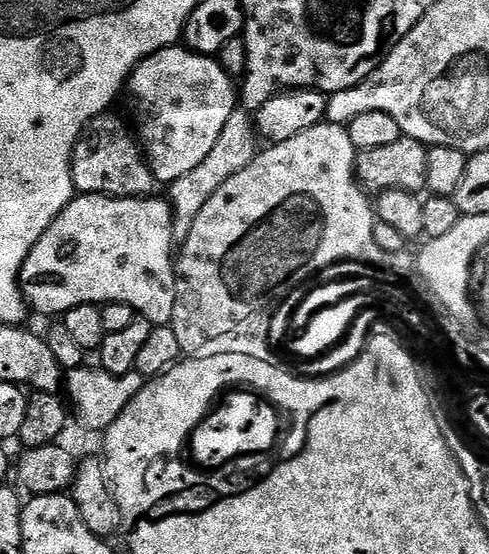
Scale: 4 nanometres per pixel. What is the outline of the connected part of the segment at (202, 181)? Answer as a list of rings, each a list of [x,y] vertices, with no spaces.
[[[237,111],[231,117],[226,131],[222,133],[217,147],[213,147],[213,151],[209,151],[209,156],[198,167],[193,167],[193,171],[189,171],[189,175],[181,175],[181,179],[170,182],[171,194],[169,197],[173,202],[176,238],[186,237],[187,232],[193,227],[193,219],[197,219],[201,207],[205,207],[205,203],[209,203],[213,191],[217,191],[217,187],[221,187],[221,183],[225,183],[225,179],[233,179],[233,175],[237,175],[237,171],[245,171],[245,167],[249,167],[249,163],[253,163],[253,159],[260,149],[261,141],[257,136],[257,126],[254,120],[246,112]]]

